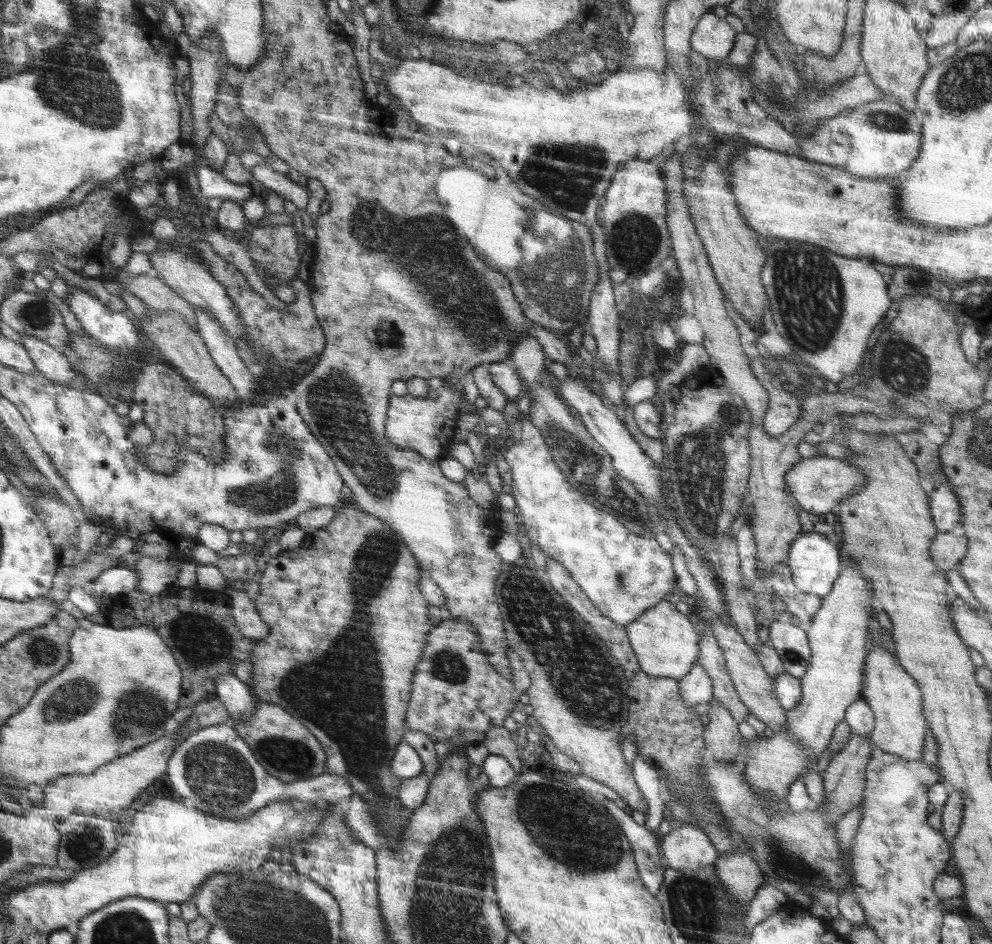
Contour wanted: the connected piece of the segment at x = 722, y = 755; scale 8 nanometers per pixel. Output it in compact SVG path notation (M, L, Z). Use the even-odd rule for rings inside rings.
M712 698L708 703L710 722L705 729L707 747L713 759L731 762L739 755L739 744L742 740L739 723L732 719L732 715L721 702Z

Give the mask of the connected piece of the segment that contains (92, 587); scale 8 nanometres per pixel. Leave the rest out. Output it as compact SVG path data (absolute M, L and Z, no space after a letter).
M123 564L101 572L94 580L86 584L94 598L102 595L121 595L137 588L137 574L133 568Z

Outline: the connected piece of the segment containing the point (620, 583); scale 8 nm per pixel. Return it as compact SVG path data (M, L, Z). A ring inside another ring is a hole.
M522 418L517 439L502 454L512 472L512 493L522 530L548 558L557 560L610 620L627 625L665 600L675 586L671 554L652 535L632 534L611 514L598 510L576 490L553 461L532 421Z

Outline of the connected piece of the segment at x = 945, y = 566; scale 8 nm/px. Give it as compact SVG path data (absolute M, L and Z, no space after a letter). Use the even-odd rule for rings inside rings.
M959 531L938 533L931 542L931 560L944 572L958 567L968 548L967 538Z

